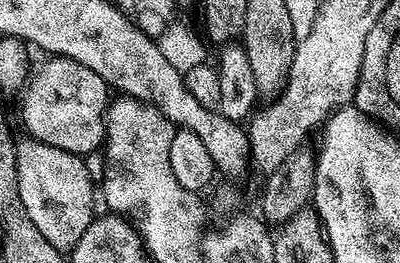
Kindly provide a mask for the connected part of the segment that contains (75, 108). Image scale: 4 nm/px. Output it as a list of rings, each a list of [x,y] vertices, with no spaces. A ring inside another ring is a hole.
[[[51,57],[47,60],[49,60],[48,63],[36,75],[34,72],[30,76],[29,82],[22,92],[22,95],[24,94],[23,123],[27,126],[28,133],[31,134],[30,138],[43,143],[55,144],[77,156],[87,157],[90,151],[97,150],[98,152],[104,142],[105,116],[109,106],[109,98],[107,99],[109,86],[97,73],[75,60],[62,57]]]

